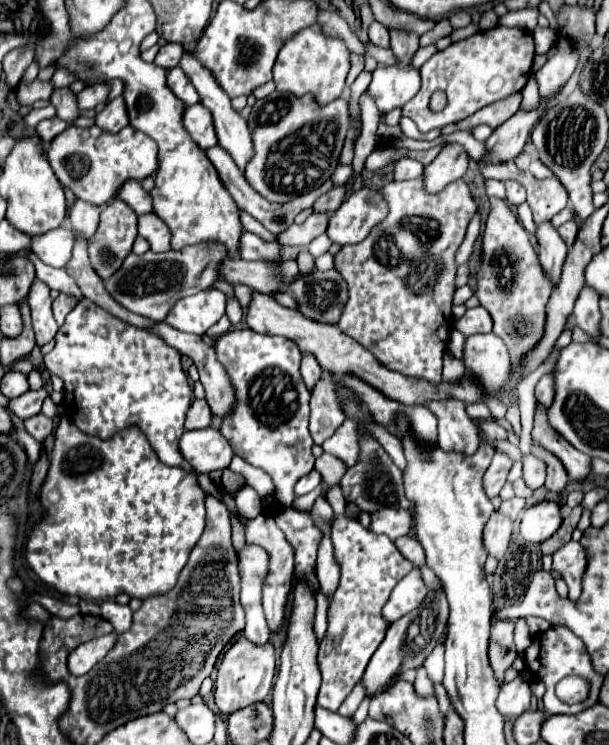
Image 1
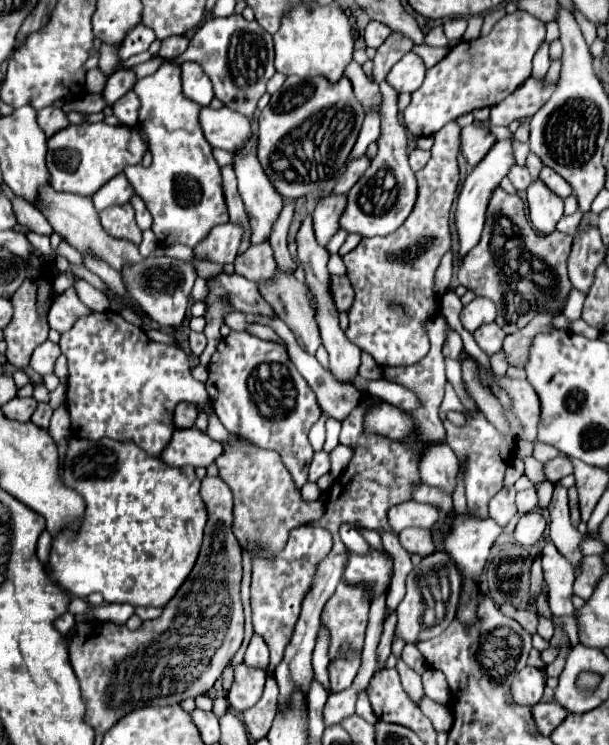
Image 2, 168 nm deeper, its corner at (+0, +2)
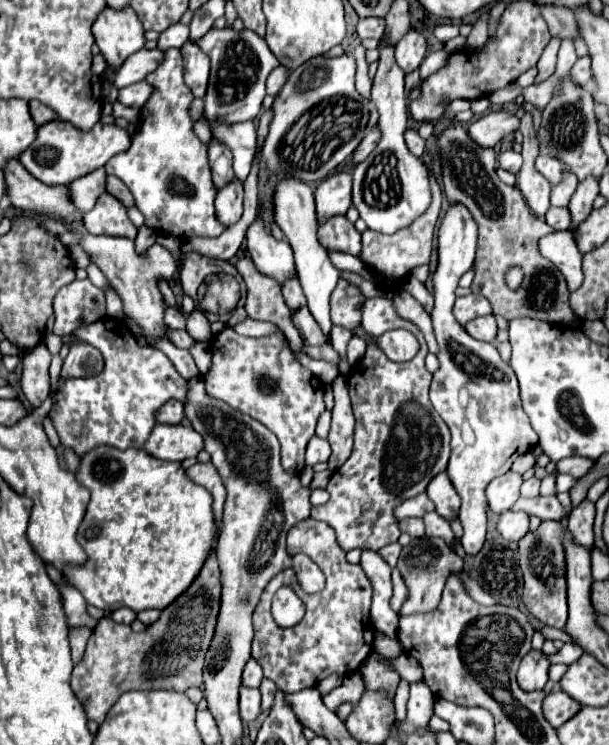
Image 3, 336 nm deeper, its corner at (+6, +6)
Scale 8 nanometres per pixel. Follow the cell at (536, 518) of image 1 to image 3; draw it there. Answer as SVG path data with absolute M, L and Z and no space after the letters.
M506 511L498 517L496 531L506 541L520 541L528 533L528 513L524 511Z

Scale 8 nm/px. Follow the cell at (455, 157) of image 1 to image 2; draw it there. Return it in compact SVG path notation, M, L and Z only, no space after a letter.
M468 125L460 133L460 153L464 155L466 163L470 167L474 167L474 165L478 165L478 161L482 161L482 157L488 153L488 149L494 145L494 141L496 141L496 137L490 131Z

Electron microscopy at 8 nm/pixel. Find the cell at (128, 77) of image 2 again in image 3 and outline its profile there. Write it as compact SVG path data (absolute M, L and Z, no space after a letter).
M140 49L140 51L136 51L118 69L118 73L114 77L114 85L118 89L122 89L126 85L132 85L136 81L146 79L148 73L156 71L160 61L164 61L164 51L160 51L160 49Z

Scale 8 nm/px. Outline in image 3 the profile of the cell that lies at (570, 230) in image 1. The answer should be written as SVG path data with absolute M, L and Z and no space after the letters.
M550 207L546 213L546 223L552 229L570 229L572 217L570 217L568 207Z

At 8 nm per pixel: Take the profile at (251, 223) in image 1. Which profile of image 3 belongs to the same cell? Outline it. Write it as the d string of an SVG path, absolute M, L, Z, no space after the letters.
M248 257L238 259L236 269L240 271L240 275L246 283L248 295L246 295L244 309L246 309L248 317L256 319L256 321L270 321L270 323L278 325L278 329L282 329L286 339L290 341L290 349L294 353L304 353L302 337L292 323L290 309L284 303L280 285L274 279L258 273L256 267L252 265L252 259L248 259Z

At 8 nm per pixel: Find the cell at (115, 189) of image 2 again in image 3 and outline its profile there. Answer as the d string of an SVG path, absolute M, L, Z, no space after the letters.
M100 167L100 169L76 179L76 181L68 183L68 191L72 195L72 203L76 205L76 209L80 213L88 213L94 207L96 199L100 197L100 193L106 191L104 177L106 177L106 169Z

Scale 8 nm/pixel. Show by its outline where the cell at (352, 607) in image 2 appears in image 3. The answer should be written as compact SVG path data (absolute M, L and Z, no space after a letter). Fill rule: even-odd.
M314 519L296 523L288 531L288 553L308 555L326 575L326 587L310 595L302 591L294 569L284 569L282 573L278 573L264 589L262 599L254 611L252 657L262 665L264 675L272 679L280 691L294 693L306 687L316 687L318 681L332 673L350 675L358 671L364 659L372 653L374 627L370 625L372 585L360 565L352 565L346 561L346 553L336 543L330 525ZM282 585L292 587L306 605L304 619L288 629L282 629L270 613L272 595Z

